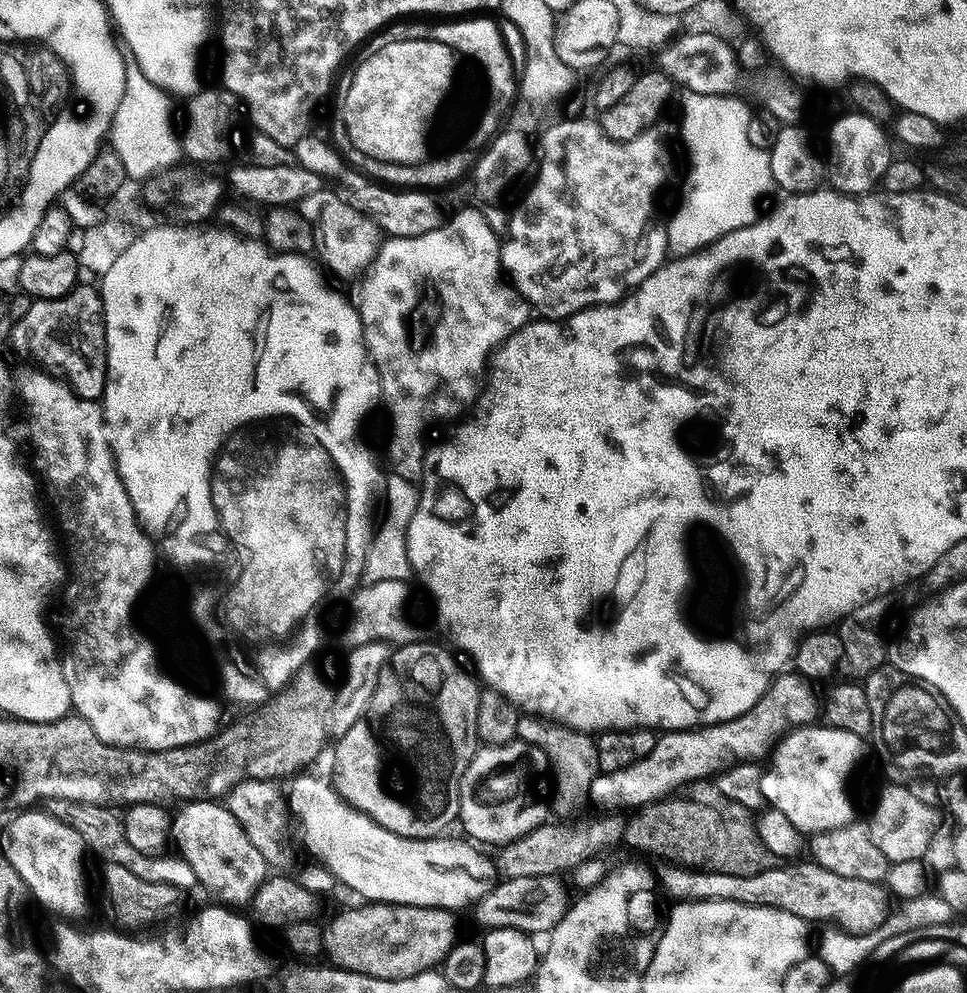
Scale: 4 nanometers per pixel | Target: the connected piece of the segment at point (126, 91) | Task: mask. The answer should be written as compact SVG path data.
M130 54L124 57L124 69L126 86L122 90L122 102L118 102L118 110L114 110L107 139L110 141L110 148L122 160L126 176L143 181L181 161L180 136L177 125L176 128L172 125L173 101L169 93L156 86L146 74L142 74L138 62Z

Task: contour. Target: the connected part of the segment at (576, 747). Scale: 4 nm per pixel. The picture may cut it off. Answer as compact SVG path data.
M523 715L517 722L517 737L533 744L548 759L547 771L552 772L550 812L557 821L568 822L590 804L590 786L600 772L595 739L589 733L551 723L543 718Z

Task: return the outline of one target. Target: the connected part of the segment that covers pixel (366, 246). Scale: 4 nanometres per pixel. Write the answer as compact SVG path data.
M329 190L310 194L298 204L302 215L314 222L318 229L318 252L324 255L323 267L336 276L363 277L371 269L372 261L382 243L380 227L364 212L357 210L343 195L335 196Z

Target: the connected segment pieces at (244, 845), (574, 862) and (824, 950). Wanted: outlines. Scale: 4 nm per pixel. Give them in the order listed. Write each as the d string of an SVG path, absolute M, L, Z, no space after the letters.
M195 800L185 803L181 808L184 809L171 817L170 836L175 846L177 844L180 847L177 848L179 855L183 856L190 866L190 870L194 870L197 885L201 889L204 887L213 896L211 899L221 905L247 905L261 882L269 875L270 866L262 858L262 854L258 854L254 842L250 842L250 838L246 838L246 830L242 830L242 826L238 826L238 818L234 818L234 814L230 814L227 806L215 800Z
M600 814L600 817L598 817L597 820L592 820L589 822L589 824L582 825L581 828L568 828L572 826L565 826L563 823L560 823L560 822L545 822L543 824L539 824L539 826L537 826L537 828L535 828L533 832L531 832L530 834L526 834L522 838L518 838L514 842L505 844L503 845L503 847L499 849L499 852L500 852L500 860L498 856L499 871L503 873L505 877L513 876L514 878L526 878L527 876L560 876L561 874L565 874L564 872L571 873L582 862L603 857L605 855L603 852L610 851L611 848L614 847L616 843L619 845L621 841L623 841L624 839L625 823L626 823L626 820L623 815L620 817L620 814Z
M925 894L918 898L903 900L898 906L897 910L895 907L895 910L889 911L886 922L882 922L882 926L874 926L874 930L866 934L849 934L840 929L825 929L820 946L816 949L817 956L830 968L833 975L850 976L864 966L872 955L875 957L879 953L882 942L886 942L886 938L898 938L898 934L907 932L920 934L926 928L933 928L935 924L946 924L950 920L949 908L938 894Z

